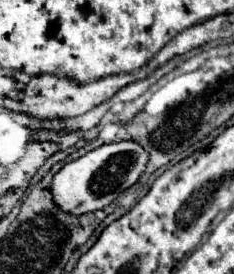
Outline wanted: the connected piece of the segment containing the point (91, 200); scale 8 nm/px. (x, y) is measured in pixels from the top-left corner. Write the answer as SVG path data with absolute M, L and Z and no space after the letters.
M133 140L103 144L97 150L87 152L85 156L65 164L59 170L59 174L53 178L53 188L51 188L53 200L63 212L69 214L85 214L85 212L101 210L109 206L119 192L131 188L141 178L147 160L149 160L149 152Z

